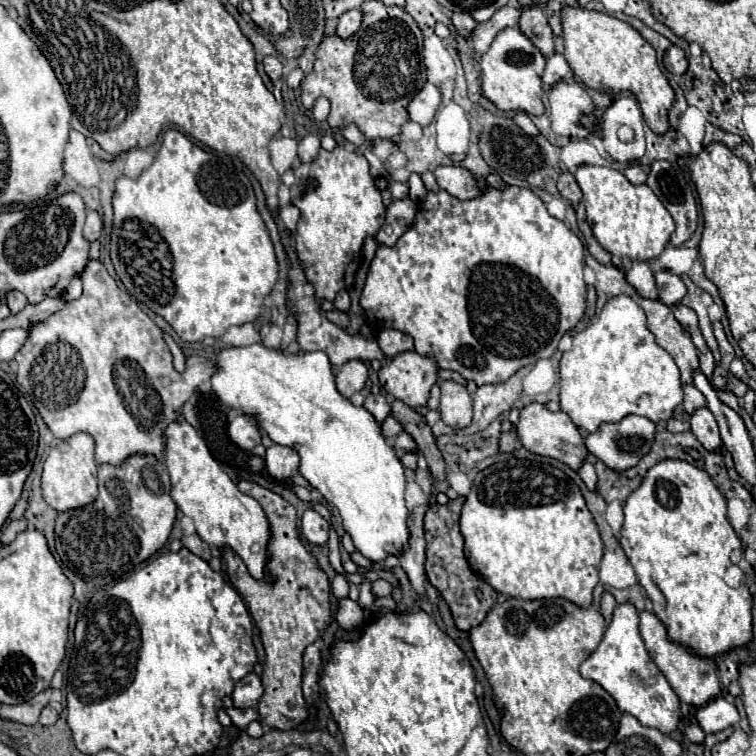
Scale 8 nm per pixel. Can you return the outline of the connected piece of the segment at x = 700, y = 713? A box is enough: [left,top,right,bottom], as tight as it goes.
[697,697,739,733]

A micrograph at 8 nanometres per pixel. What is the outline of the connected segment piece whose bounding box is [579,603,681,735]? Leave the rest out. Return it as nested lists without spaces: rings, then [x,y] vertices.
[[[623,603],[615,607],[613,621],[609,623],[599,647],[581,663],[579,671],[585,679],[599,683],[617,701],[619,709],[633,715],[641,725],[659,729],[663,735],[671,735],[677,729],[681,719],[679,697],[643,647],[643,639],[639,635],[639,615],[633,605]]]

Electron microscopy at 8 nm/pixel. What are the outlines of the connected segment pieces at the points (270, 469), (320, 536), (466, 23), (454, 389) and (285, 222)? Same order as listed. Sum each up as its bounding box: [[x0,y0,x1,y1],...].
[[265,445,299,481],[301,507,329,545],[451,13,477,37],[439,381,473,431],[279,205,299,235]]

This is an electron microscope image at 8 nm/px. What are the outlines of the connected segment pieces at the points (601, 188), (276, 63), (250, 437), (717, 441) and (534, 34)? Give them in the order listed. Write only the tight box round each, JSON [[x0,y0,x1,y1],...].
[[575,165,675,261],[263,57,283,83],[228,411,261,451],[691,407,721,451],[519,5,555,57]]

